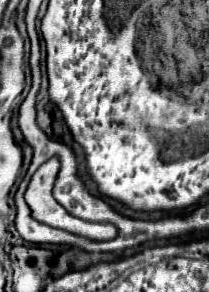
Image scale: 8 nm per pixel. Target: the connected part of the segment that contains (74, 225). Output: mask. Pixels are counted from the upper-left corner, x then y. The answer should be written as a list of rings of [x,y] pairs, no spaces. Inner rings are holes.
[[[48,159],[30,179],[28,189],[24,193],[26,197],[26,205],[30,207],[32,219],[50,225],[54,229],[62,229],[68,231],[72,235],[78,237],[86,237],[92,241],[104,241],[106,237],[114,237],[116,235],[116,227],[110,223],[88,223],[82,219],[76,219],[72,215],[66,213],[66,209],[62,209],[62,205],[58,205],[58,201],[54,201],[50,189],[54,185],[54,177],[58,173],[58,159]]]

